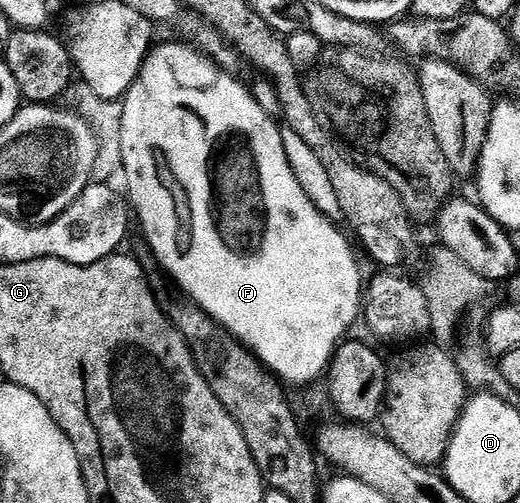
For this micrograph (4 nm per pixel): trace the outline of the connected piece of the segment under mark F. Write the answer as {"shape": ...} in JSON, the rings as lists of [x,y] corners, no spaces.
{"shape":[[[180,42],[157,45],[145,59],[136,82],[122,98],[122,178],[128,181],[127,201],[134,211],[135,221],[137,218],[144,229],[143,241],[148,243],[156,261],[167,271],[171,281],[175,285],[177,282],[188,293],[185,295],[191,301],[197,302],[221,328],[247,346],[277,378],[288,382],[292,380],[297,384],[310,383],[327,371],[332,353],[347,335],[344,333],[355,324],[356,317],[357,320],[361,317],[362,282],[360,286],[360,266],[356,263],[356,254],[351,244],[344,239],[345,231],[340,231],[335,221],[320,212],[298,184],[286,158],[277,119],[261,108],[247,85],[243,86],[234,75],[219,70],[194,47]]]}

